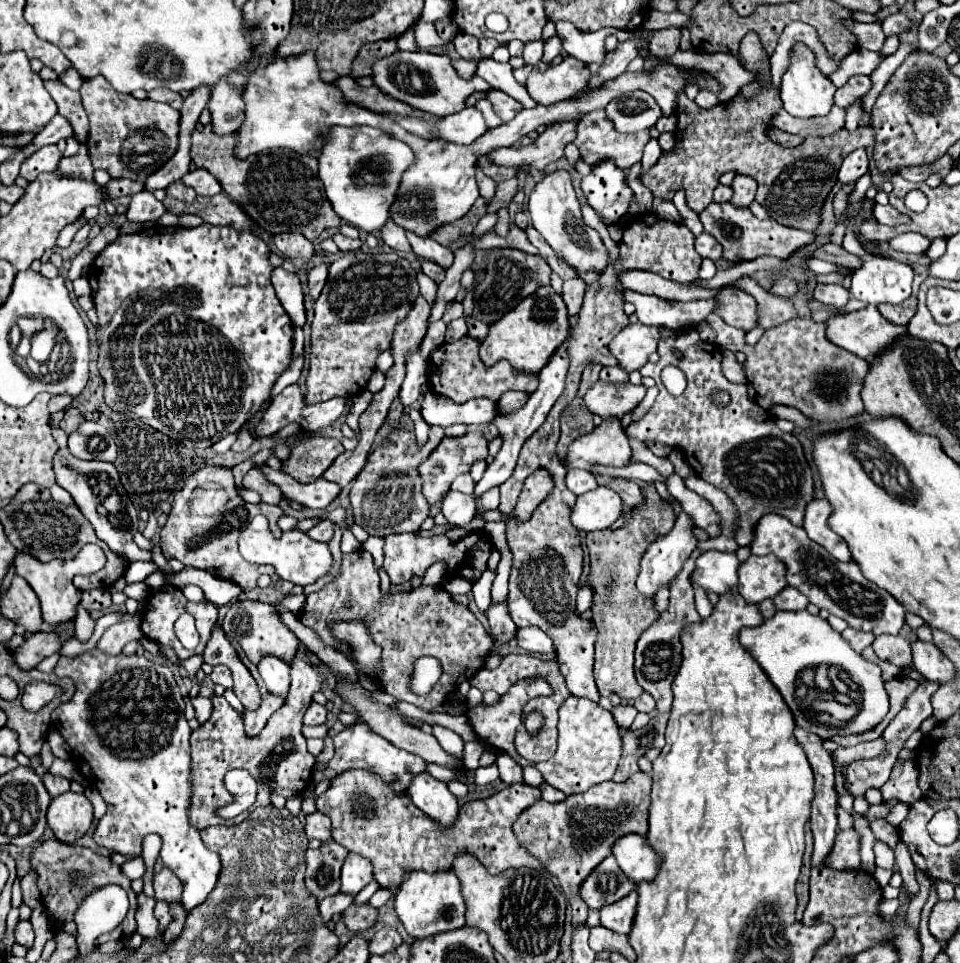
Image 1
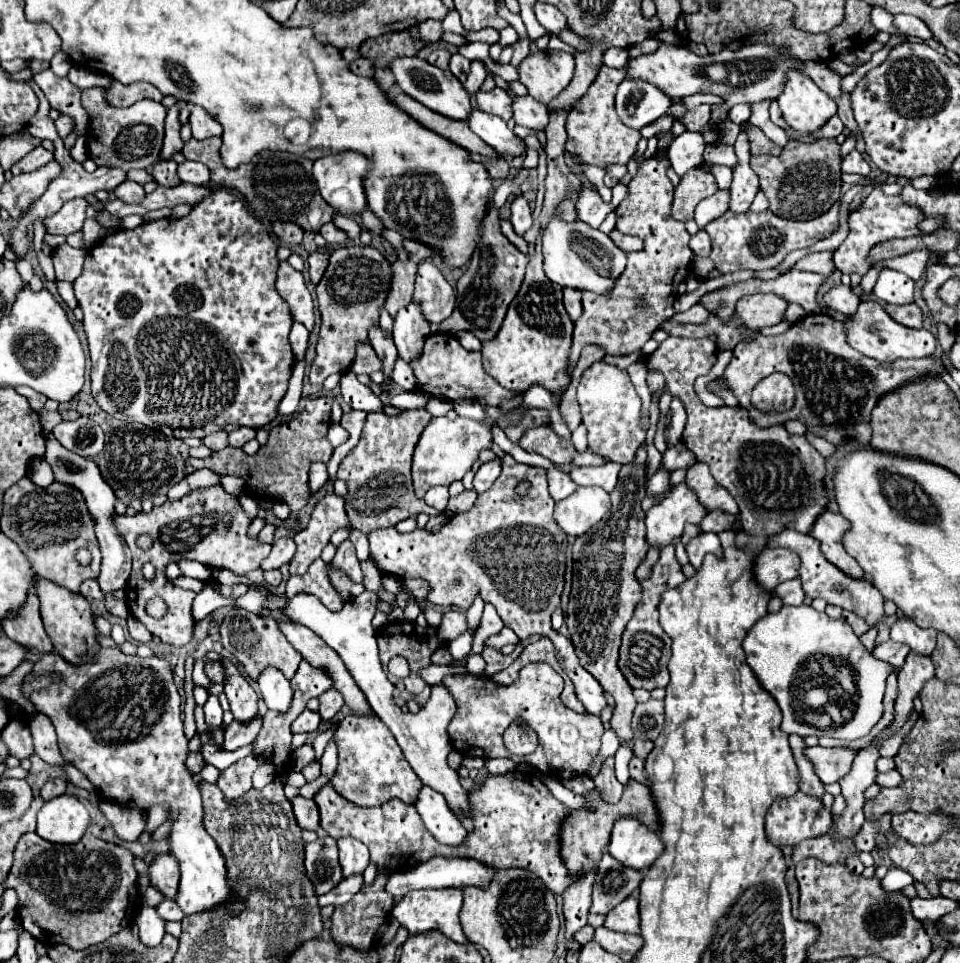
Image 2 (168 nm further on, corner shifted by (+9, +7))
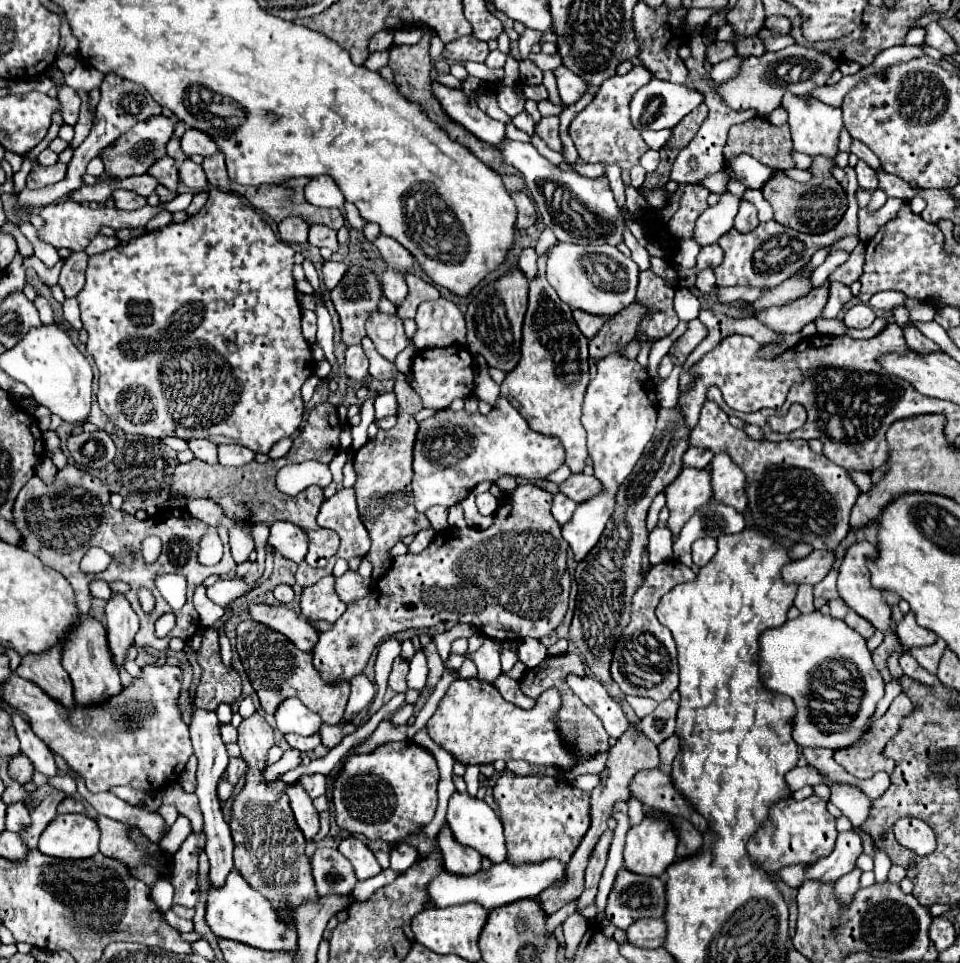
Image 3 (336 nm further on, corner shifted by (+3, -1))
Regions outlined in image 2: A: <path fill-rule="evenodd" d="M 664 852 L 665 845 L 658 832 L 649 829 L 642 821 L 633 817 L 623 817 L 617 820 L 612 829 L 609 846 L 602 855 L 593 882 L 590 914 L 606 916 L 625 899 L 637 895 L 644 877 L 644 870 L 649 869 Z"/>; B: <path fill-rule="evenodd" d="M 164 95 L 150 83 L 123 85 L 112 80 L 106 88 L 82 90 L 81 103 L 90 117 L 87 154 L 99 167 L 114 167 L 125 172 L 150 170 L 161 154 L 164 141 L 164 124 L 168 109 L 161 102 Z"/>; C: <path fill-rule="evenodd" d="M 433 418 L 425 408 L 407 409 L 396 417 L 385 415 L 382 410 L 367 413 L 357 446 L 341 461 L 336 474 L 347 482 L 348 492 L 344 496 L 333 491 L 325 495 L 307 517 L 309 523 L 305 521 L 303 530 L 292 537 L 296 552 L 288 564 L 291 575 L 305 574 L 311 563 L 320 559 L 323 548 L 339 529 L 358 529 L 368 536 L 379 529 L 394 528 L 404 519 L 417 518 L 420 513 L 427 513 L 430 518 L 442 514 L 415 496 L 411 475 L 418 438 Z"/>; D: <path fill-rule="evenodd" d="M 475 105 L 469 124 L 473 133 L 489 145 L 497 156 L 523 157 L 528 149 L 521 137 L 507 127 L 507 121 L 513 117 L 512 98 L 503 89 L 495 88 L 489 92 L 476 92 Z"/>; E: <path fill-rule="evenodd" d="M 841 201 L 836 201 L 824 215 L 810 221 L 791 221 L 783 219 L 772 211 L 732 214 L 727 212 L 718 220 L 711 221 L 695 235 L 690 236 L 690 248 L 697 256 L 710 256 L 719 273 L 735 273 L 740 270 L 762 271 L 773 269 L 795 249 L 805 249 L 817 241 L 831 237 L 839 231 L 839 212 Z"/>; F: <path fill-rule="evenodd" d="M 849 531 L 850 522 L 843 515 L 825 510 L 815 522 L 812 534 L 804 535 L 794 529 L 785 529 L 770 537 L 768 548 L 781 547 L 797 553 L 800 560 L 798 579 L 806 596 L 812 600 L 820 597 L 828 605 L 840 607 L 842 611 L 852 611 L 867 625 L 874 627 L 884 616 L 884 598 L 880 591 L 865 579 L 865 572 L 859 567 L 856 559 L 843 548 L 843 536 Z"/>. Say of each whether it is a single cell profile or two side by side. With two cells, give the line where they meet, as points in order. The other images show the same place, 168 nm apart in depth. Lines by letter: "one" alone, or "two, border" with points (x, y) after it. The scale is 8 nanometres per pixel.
A: two, border (607, 850), (621, 863), (643, 872)
B: two, border (105, 88), (104, 99), (112, 106), (125, 107), (145, 98), (159, 102)
C: two, border (344, 496), (344, 509), (352, 528)
D: two, border (480, 110), (497, 114), (506, 121)
E: two, border (703, 230), (710, 238), (710, 255)
F: two, border (811, 535), (819, 542), (822, 554), (832, 564), (853, 578), (864, 579)

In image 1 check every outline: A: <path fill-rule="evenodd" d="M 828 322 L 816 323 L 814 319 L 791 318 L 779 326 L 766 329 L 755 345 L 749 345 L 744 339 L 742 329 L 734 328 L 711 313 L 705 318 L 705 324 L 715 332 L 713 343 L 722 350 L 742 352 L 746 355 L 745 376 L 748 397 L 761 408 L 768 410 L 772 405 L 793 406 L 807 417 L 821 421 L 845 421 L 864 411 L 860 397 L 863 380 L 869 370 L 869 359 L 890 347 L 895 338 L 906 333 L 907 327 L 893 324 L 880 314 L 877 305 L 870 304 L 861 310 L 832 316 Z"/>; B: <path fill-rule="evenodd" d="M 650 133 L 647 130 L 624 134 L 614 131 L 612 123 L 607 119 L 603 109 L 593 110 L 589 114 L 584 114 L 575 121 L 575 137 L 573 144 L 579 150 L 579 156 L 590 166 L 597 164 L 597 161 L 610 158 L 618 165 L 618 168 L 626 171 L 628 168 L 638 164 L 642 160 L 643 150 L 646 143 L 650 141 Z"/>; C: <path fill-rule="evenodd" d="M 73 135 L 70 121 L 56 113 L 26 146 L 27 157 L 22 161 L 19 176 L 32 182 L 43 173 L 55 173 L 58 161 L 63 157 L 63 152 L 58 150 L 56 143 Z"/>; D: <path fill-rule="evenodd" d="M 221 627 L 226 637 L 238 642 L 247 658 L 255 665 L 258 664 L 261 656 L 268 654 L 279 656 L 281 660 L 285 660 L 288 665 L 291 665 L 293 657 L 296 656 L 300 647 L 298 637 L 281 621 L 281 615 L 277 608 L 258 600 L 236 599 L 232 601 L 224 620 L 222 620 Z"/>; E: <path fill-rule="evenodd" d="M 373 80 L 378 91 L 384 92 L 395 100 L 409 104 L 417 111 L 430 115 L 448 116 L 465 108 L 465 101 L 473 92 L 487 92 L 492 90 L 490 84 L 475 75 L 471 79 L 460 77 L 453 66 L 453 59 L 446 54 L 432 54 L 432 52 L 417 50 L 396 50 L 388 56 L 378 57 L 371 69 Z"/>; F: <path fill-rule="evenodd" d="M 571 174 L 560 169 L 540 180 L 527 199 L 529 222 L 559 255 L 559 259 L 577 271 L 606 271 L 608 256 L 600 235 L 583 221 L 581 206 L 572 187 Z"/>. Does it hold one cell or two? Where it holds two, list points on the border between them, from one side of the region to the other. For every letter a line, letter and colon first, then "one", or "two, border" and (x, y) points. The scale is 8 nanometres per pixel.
A: two, border (825, 323), (824, 333), (828, 340), (867, 360)
B: one
C: two, border (55, 144), (42, 145), (27, 155)
D: one
E: one
F: one

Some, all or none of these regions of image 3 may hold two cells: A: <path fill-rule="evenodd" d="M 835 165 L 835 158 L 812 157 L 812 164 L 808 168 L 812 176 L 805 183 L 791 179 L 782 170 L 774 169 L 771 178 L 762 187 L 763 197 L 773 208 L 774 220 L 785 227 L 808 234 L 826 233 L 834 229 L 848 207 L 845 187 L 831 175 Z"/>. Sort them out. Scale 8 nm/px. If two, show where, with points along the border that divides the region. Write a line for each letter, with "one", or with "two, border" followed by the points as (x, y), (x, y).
A: one

